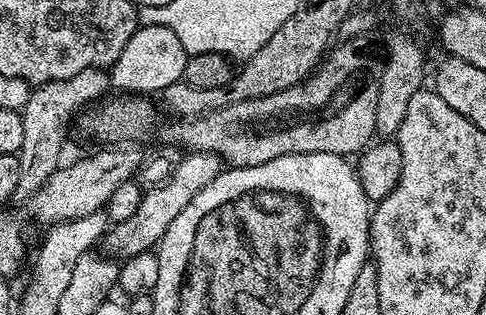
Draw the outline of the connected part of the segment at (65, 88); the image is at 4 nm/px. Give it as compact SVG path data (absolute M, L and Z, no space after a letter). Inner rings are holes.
M90 67L77 73L77 77L40 83L32 90L29 101L25 101L21 112L25 121L25 141L21 141L18 154L21 181L17 181L16 200L30 200L41 189L41 185L49 181L51 174L61 165L62 159L59 158L63 155L63 142L67 139L67 122L70 119L72 122L89 104L102 100L110 87L110 74L106 70Z

